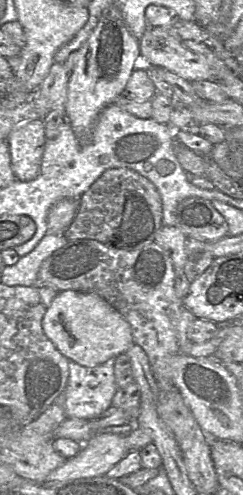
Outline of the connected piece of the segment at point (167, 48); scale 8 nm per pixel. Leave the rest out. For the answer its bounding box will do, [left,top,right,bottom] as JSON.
[139,23,215,82]

